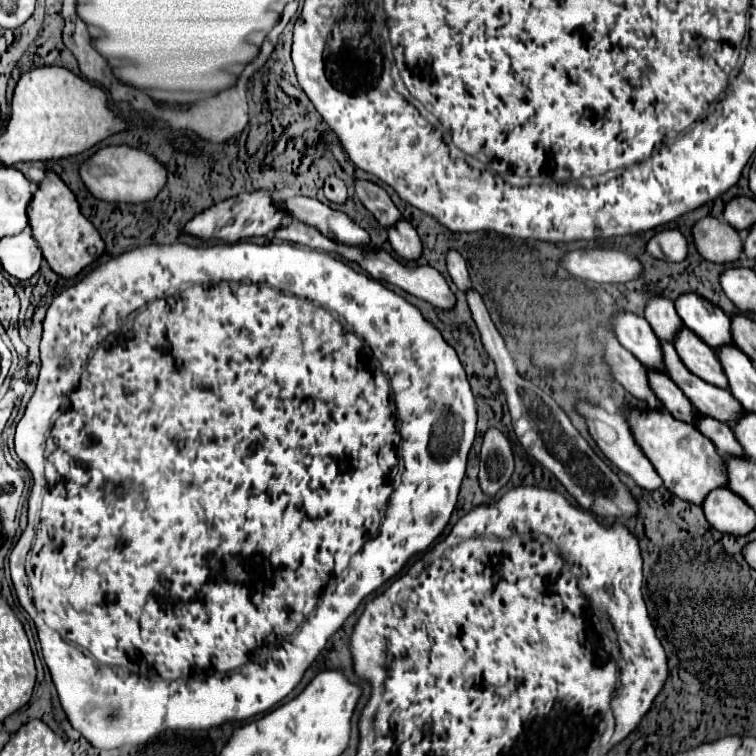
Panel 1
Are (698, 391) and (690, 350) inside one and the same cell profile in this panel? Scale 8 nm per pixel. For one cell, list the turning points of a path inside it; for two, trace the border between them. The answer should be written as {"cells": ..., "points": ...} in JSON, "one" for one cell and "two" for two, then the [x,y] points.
{"cells":"two","points":[[673,343],[681,362],[685,364],[689,372],[698,376],[701,380],[717,386],[717,388],[728,389]]}

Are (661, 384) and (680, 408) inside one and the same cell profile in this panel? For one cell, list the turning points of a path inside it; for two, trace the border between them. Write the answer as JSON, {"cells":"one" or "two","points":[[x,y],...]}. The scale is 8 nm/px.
{"cells":"one","points":[[670,400]]}

